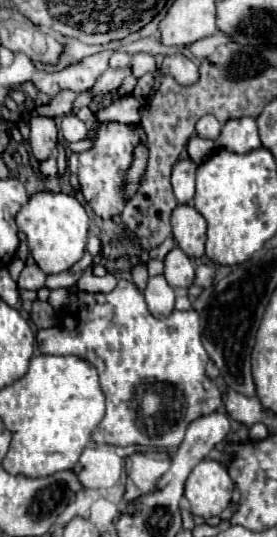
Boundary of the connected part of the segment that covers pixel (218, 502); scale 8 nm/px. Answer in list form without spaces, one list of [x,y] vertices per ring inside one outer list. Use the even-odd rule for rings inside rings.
[[[211,459],[201,461],[185,481],[185,497],[191,505],[191,513],[203,519],[221,515],[231,503],[233,481],[227,469]]]

